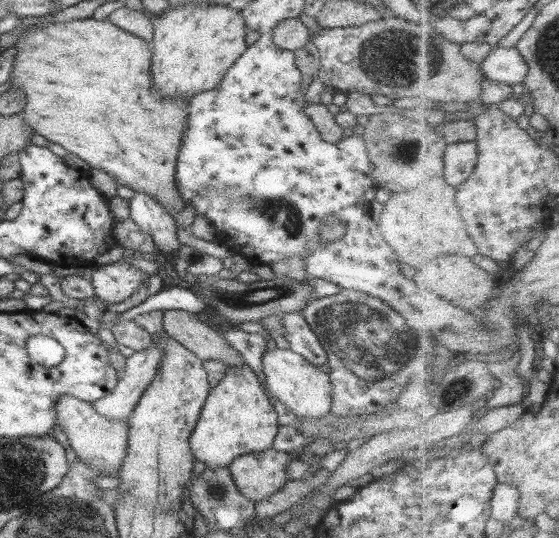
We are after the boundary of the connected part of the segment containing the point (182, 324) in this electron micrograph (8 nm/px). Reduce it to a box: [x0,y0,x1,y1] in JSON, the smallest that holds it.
[162,310,245,368]

